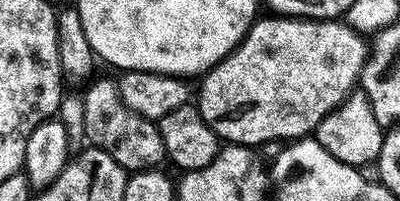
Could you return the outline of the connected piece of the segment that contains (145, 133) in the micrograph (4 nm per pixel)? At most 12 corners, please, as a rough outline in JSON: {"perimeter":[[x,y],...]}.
{"perimeter":[[115,78],[82,91],[87,142],[129,173],[166,159],[159,126]]}

